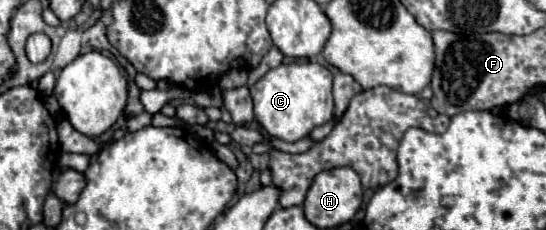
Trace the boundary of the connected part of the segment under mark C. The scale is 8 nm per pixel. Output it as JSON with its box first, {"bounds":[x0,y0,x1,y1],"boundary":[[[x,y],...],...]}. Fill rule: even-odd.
{"bounds":[252,62,334,142],"boundary":[[[290,62],[264,74],[252,88],[254,114],[260,126],[274,138],[298,142],[306,138],[316,126],[326,124],[334,112],[332,100],[332,72],[316,62]]]}

